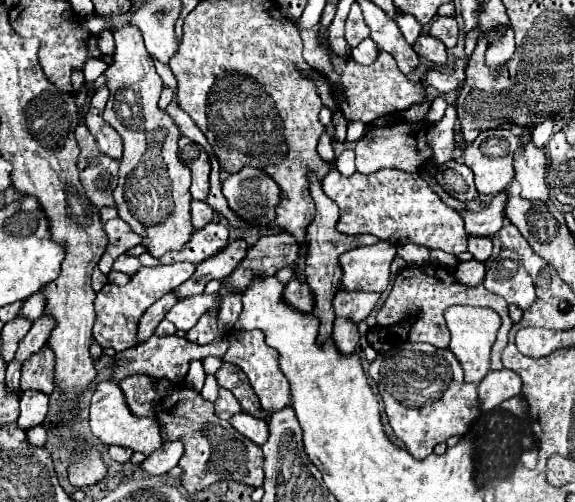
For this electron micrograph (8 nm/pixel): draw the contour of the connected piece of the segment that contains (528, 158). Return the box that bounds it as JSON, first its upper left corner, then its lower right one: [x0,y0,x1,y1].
[514,142,550,202]

